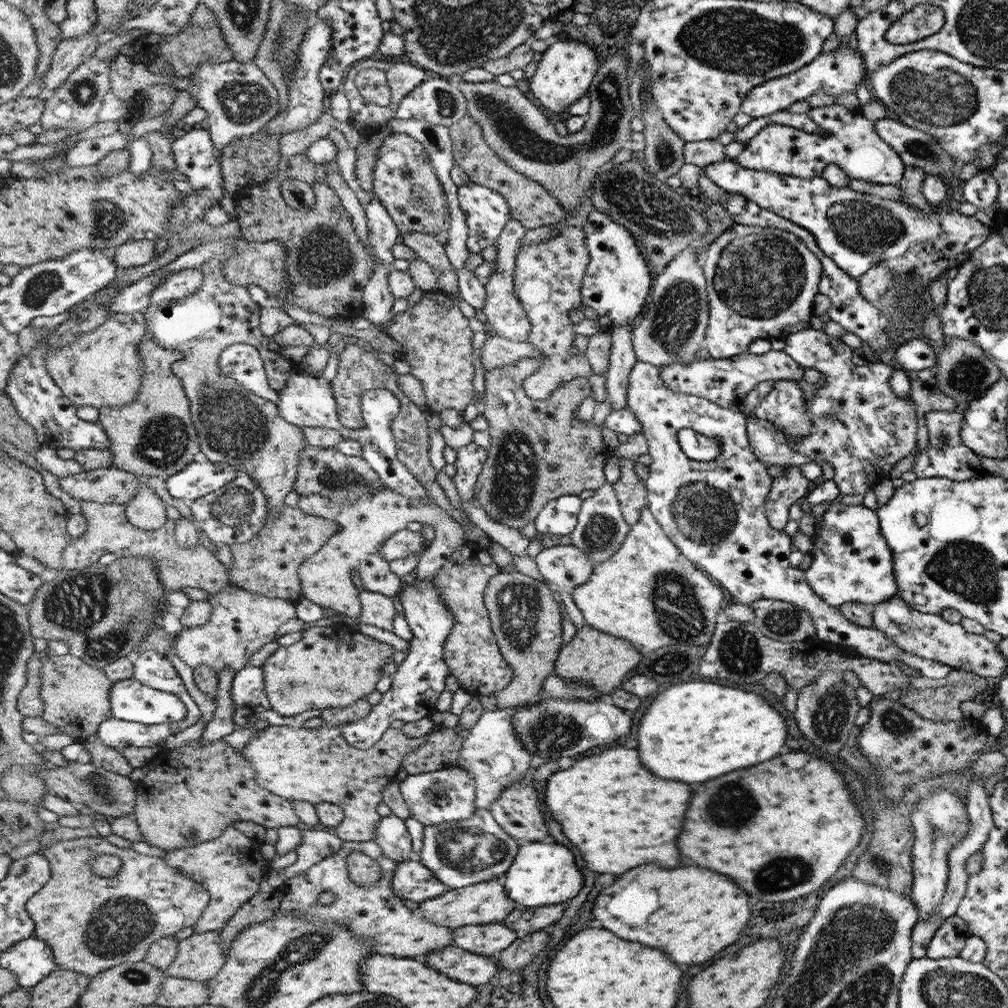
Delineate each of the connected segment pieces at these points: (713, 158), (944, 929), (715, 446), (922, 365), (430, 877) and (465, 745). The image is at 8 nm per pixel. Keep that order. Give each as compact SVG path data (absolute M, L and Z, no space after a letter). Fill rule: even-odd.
M717 139L685 142L684 162L694 164L702 169L716 162L737 162L726 155L726 148Z
M959 916L945 918L936 929L926 951L926 958L941 959L959 956L971 936L965 920Z
M692 428L678 430L676 437L678 437L678 445L686 457L696 461L711 461L721 451L721 444L717 438L702 436Z
M910 339L894 350L894 362L904 371L932 369L938 362L938 354L925 339Z
M420 860L397 863L393 872L392 887L394 894L401 899L412 900L418 904L440 897L450 890L449 886L438 879Z
M515 707L483 712L463 740L455 766L466 772L470 771L474 775L477 808L484 810L490 808L505 788L528 778L531 772L530 760L533 754L523 747L513 732L514 711Z

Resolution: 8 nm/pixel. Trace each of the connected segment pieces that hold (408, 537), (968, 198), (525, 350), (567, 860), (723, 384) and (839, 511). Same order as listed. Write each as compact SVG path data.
M408 528L400 530L398 533L392 534L380 549L382 559L390 564L392 561L408 556L421 556L422 552L428 548L429 543L426 542L421 532L410 531Z
M990 170L979 171L969 180L964 181L961 189L958 213L972 217L980 209L995 206L999 186Z
M498 335L488 337L480 353L486 371L534 356L538 357L541 354L529 342L511 341Z
M548 842L521 843L513 864L501 880L509 897L518 908L525 907L526 909L566 902L574 898L582 890L582 884L584 884L584 878L576 866L574 854L560 844L548 844Z
M774 351L763 355L754 355L748 352L729 359L717 359L714 357L703 359L696 357L689 363L675 362L660 368L660 378L664 384L674 392L687 395L696 395L710 399L722 408L739 410L747 394L759 382L765 380L794 380L797 382L803 377L805 367L797 363L784 351Z
M838 501L828 506L822 514L822 530L813 545L812 564L804 574L809 585L829 605L860 602L876 606L896 594L892 553L880 533L876 512L869 507L843 506Z

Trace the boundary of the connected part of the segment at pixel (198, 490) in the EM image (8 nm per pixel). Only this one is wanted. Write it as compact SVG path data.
M192 461L180 473L166 478L166 490L174 499L185 503L205 497L206 494L228 485L238 476L239 470L231 464Z

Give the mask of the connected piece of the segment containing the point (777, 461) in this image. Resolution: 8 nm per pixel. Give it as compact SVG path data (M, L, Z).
M748 417L747 419L747 437L751 444L751 449L756 455L756 458L763 464L770 464L774 466L792 466L800 467L806 462L812 462L811 458L800 454L798 451L793 451L786 443L785 436L782 432L778 432L772 426L768 426L758 419Z

